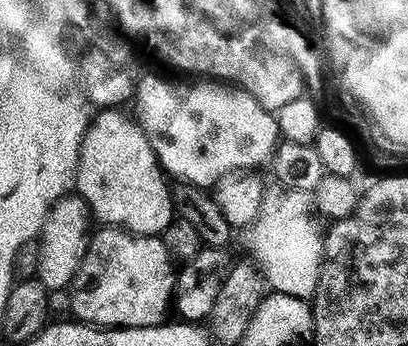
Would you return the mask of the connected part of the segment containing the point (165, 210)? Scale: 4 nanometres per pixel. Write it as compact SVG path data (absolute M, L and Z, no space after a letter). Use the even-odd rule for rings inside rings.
M102 126L96 130L83 136L76 175L77 193L89 204L91 215L107 227L129 230L131 234L165 235L175 221L176 202L152 144L142 133L130 131L126 126Z

